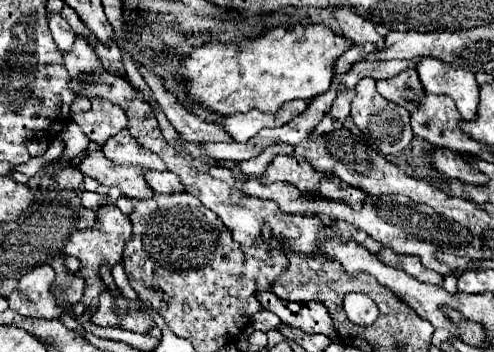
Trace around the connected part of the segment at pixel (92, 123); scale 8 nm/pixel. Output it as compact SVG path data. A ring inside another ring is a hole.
M96 97L92 99L90 111L72 115L72 121L84 131L84 135L90 141L98 145L104 145L108 137L128 127L128 119L118 105L104 99L96 99Z

